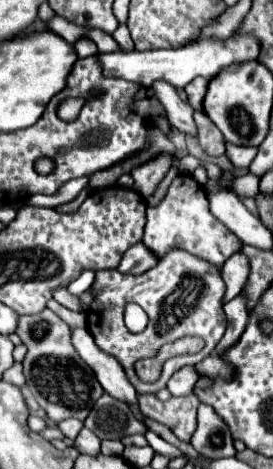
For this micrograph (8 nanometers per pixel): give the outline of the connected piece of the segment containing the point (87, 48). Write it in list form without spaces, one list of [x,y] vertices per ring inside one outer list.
[[[81,38],[78,41],[76,41],[76,53],[78,53],[78,57],[88,57],[98,54],[98,50],[95,46],[95,44],[90,41],[88,38]]]

